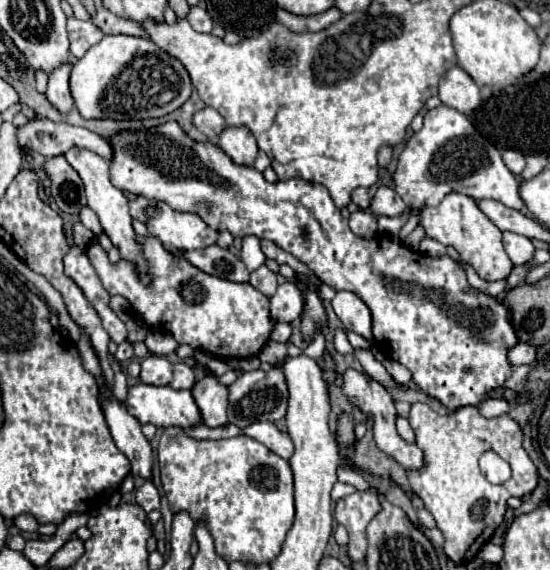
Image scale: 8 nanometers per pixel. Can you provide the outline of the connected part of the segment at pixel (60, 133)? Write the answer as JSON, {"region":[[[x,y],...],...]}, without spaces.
{"region":[[[29,118],[27,124],[19,126],[17,144],[25,152],[39,152],[43,156],[57,156],[65,154],[71,146],[83,146],[103,158],[111,158],[111,146],[107,146],[107,138],[87,128],[51,122],[47,118]]]}

